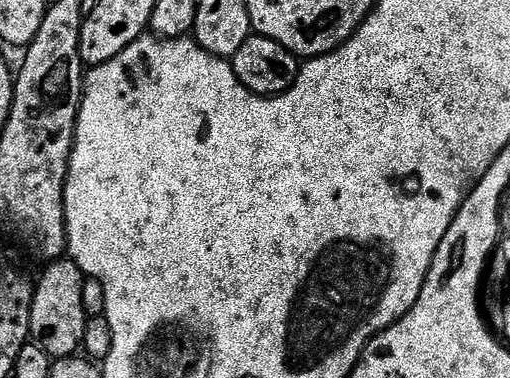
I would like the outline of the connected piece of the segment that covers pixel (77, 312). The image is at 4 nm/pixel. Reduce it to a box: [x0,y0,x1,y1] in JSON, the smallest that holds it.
[29,258,85,358]

